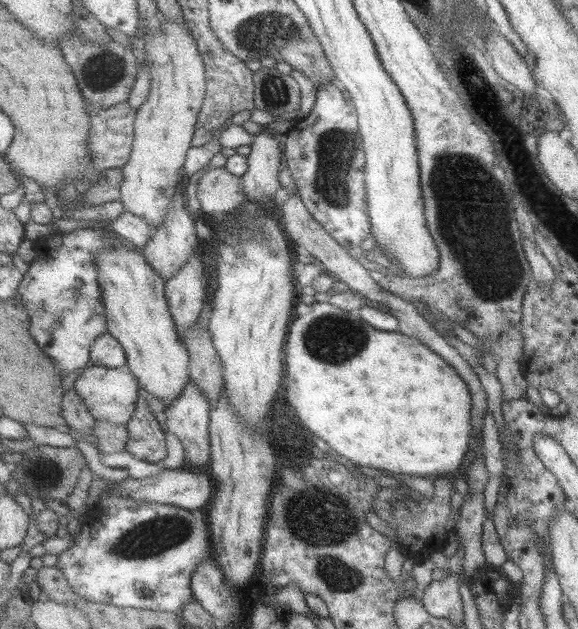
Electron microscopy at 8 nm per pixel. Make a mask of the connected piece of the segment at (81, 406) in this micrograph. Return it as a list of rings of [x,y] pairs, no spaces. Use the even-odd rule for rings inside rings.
[[[71,388],[63,397],[63,411],[67,429],[72,429],[81,434],[91,434],[95,430],[97,419],[85,405],[83,398]]]

